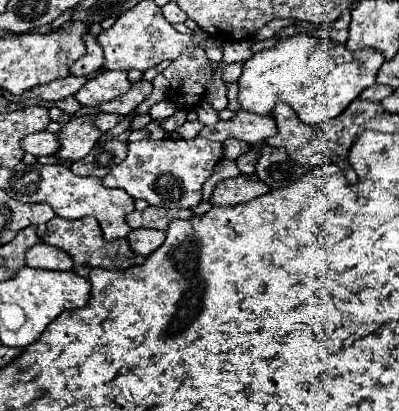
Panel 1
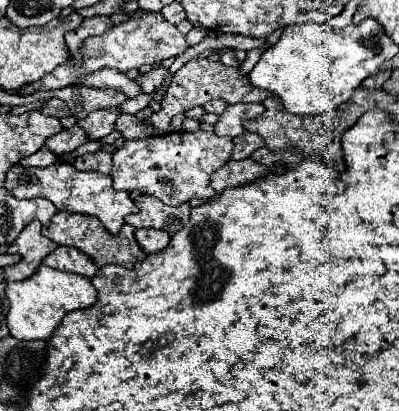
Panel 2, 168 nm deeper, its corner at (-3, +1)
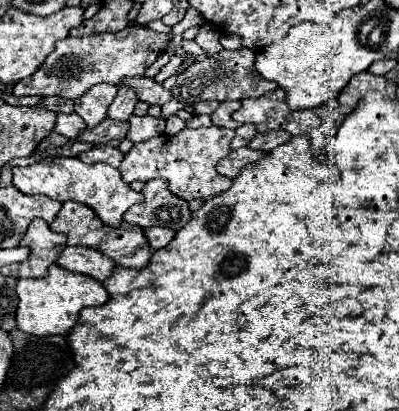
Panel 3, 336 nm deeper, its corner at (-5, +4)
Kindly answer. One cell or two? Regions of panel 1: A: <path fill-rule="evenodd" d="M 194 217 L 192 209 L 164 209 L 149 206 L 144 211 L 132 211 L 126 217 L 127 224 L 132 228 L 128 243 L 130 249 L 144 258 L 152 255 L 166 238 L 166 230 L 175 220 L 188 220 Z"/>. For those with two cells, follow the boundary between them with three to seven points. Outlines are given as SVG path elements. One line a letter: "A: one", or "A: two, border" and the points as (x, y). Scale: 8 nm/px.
A: two, border (132, 229), (149, 227), (165, 232)

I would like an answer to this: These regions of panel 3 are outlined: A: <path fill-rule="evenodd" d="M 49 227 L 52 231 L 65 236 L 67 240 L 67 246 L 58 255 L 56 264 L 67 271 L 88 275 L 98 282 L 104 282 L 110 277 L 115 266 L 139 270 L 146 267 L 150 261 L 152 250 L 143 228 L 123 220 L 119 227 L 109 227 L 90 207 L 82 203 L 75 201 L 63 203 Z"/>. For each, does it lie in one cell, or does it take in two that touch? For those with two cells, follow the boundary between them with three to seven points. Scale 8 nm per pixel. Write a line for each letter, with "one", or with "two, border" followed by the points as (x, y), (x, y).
A: two, border (67, 245), (85, 245), (95, 248), (105, 254), (115, 265)

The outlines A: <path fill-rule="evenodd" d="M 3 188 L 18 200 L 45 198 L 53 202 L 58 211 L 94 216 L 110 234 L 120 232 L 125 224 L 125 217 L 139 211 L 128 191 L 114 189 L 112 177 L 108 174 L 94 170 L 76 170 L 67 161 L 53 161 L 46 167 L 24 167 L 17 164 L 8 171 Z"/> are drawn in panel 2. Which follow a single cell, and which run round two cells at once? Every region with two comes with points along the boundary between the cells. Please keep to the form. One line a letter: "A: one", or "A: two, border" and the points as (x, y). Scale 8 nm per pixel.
A: one

